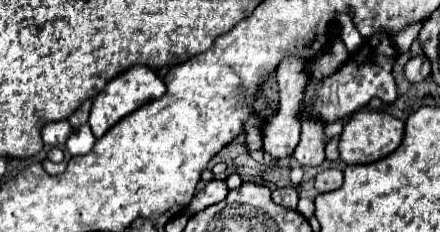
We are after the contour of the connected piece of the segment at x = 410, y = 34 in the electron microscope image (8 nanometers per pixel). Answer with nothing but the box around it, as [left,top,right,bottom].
[392,25,420,55]

